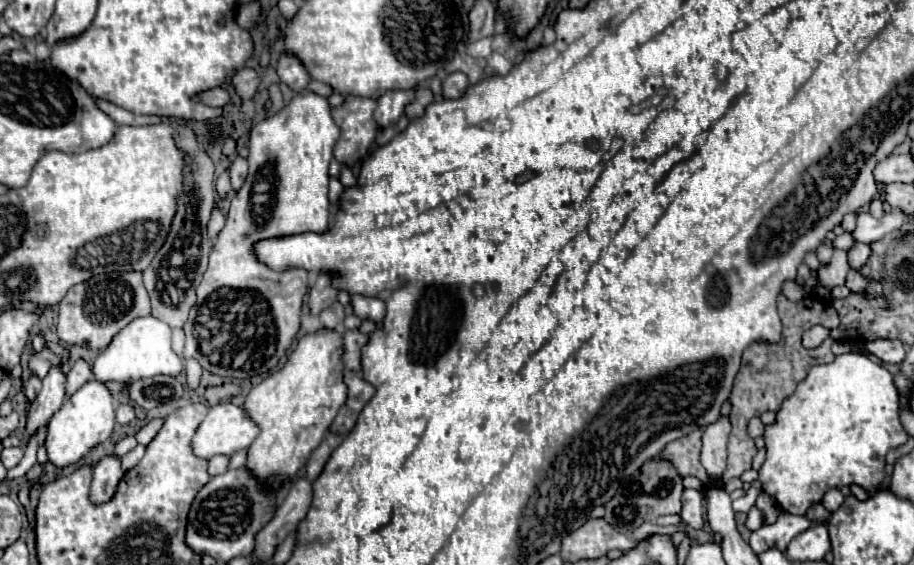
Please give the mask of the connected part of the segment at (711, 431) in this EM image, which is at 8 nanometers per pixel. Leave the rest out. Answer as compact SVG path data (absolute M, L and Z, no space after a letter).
M721 416L717 422L709 424L703 432L701 462L713 478L721 478L725 470L725 458L727 458L725 446L727 446L729 434L731 434L729 416Z

